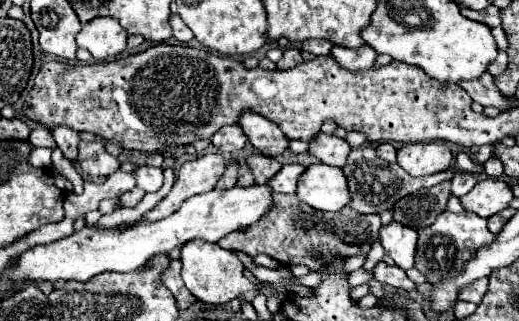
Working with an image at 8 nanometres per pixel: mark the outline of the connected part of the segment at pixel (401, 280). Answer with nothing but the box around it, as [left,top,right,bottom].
[373,263,417,291]

